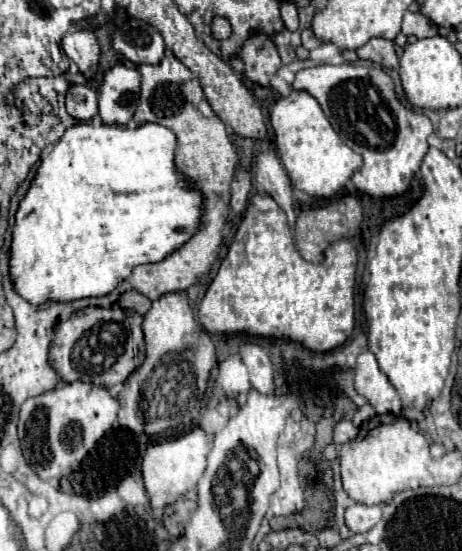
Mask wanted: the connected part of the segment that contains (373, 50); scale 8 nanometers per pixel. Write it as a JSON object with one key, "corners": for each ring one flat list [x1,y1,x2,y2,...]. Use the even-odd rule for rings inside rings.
{"corners":[[372,38,356,52,358,58,362,60,372,60,384,68,398,68,398,56,394,52,394,44,386,38]]}

